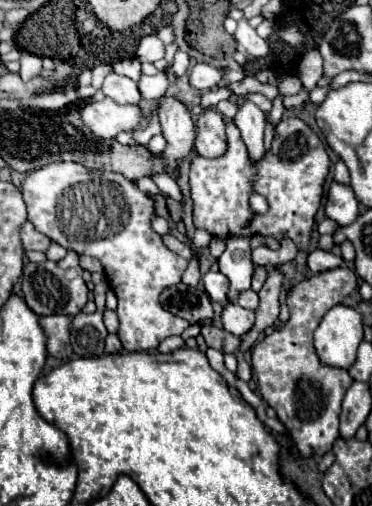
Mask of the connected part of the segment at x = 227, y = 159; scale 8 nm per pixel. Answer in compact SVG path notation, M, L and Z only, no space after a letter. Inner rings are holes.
M298 117L282 119L276 127L276 135L272 141L272 149L266 151L266 155L260 161L250 161L248 151L240 131L236 129L234 121L226 121L226 143L228 149L224 155L208 159L196 155L190 163L190 197L192 197L192 221L198 229L208 231L214 237L238 237L238 235L262 235L262 237L274 237L276 241L282 241L290 237L300 251L308 251L310 247L310 235L314 229L314 217L322 201L324 193L324 181L328 177L330 169L330 157L318 139L318 135ZM260 193L268 201L268 213L256 215L250 209L250 195Z

